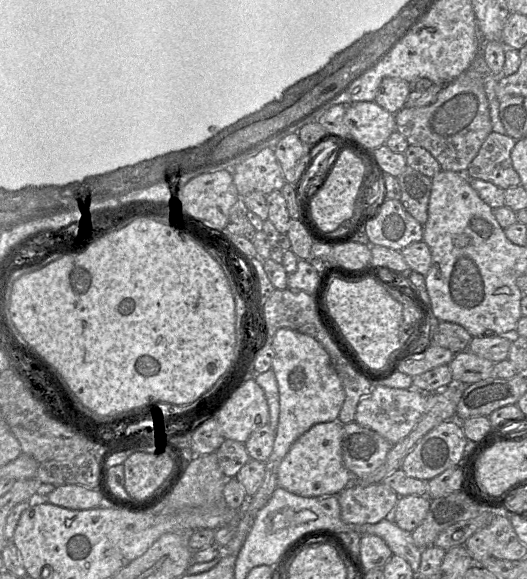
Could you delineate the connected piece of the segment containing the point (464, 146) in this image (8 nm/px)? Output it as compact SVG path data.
M480 35L479 39L481 53L476 56L465 72L443 86L433 103L423 107L403 107L395 114L396 131L406 138L409 145L420 146L429 151L439 162L442 170L465 173L486 137L493 132L488 99L485 93L485 77L491 75L492 72L482 54L485 41L481 39Z

